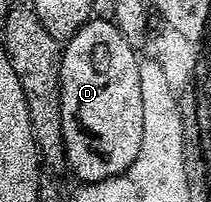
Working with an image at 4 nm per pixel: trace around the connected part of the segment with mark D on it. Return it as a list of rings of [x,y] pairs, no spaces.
[[[90,18],[64,44],[61,53],[61,116],[63,117],[63,137],[73,139],[93,139],[97,151],[89,151],[85,159],[70,158],[68,170],[81,178],[82,184],[98,183],[110,179],[124,171],[139,157],[143,145],[143,89],[139,77],[139,55],[119,33],[117,24],[108,18]]]

